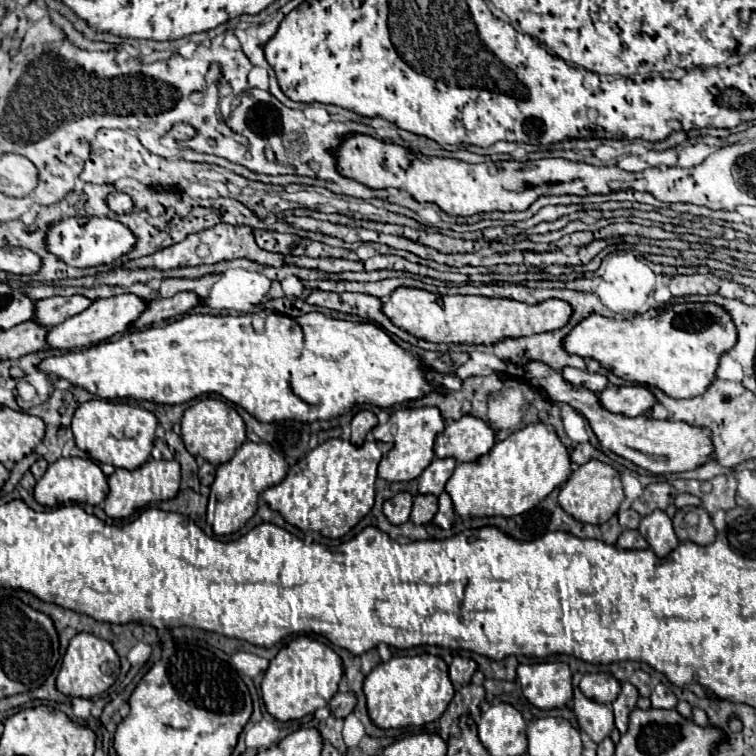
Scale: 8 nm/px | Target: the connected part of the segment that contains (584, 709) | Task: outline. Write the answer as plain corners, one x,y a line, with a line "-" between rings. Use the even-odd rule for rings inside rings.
574,689
574,715
580,729
588,733
588,737
594,743
600,743
602,739
606,739
614,729
614,715
610,707
584,697
580,689

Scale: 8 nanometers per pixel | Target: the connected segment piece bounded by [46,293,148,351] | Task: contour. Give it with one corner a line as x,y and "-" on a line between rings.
124,293
118,297
110,297
110,299
96,299
90,303
90,307
86,307
86,311
66,319
66,323
60,323
58,327
50,327
46,333
46,347
48,349
76,349
76,347
90,347
96,345
116,333
124,333
130,329
130,323
134,319
138,319
138,315
146,309
146,301
138,299
132,293

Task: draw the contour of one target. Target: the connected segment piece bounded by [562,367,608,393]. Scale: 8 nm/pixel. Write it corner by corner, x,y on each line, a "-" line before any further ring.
564,367
562,369
562,377
574,385
582,385
590,391
602,391
606,385
608,385
608,379
598,375
598,373
588,373
588,371
580,371
580,369
574,369
574,367

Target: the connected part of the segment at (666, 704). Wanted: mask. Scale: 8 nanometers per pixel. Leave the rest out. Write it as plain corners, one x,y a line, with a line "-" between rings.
658,683
654,687
654,691
650,695
650,701
652,701
654,709
674,709
676,703
678,703
676,695
666,685
662,685
662,683

